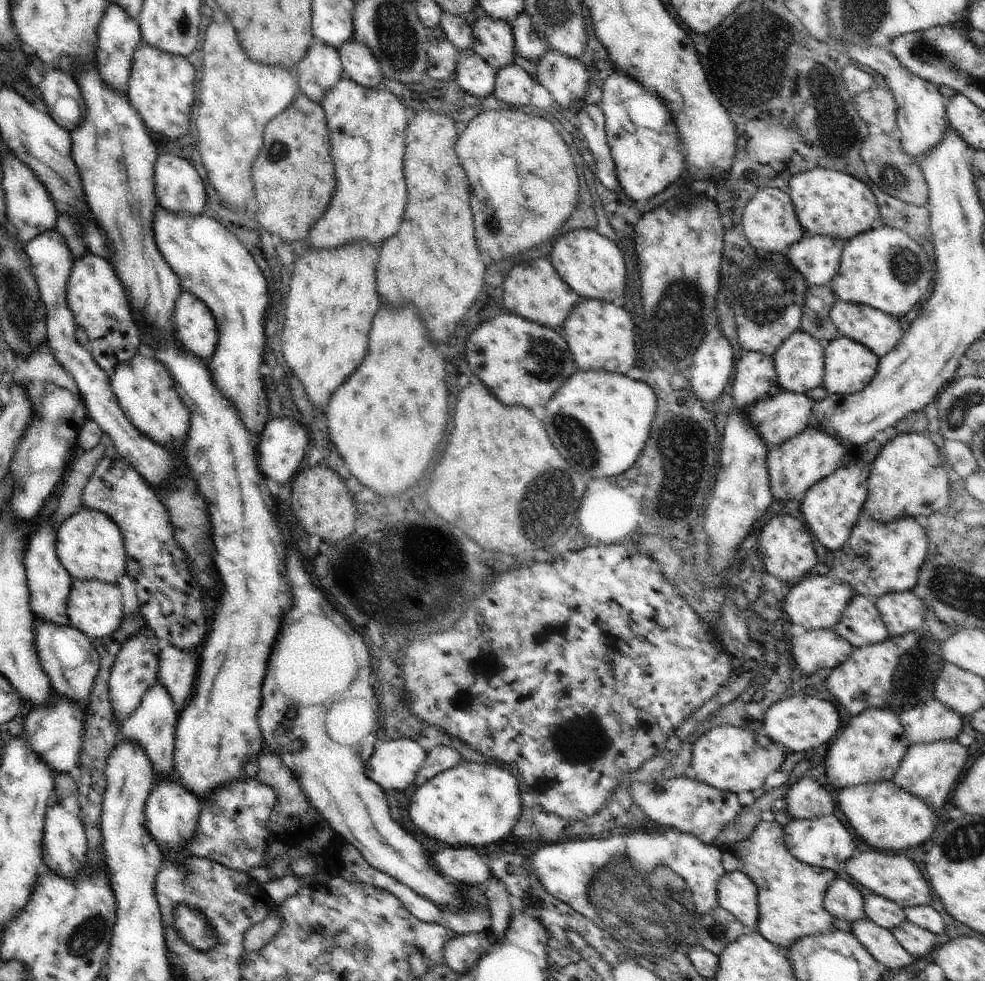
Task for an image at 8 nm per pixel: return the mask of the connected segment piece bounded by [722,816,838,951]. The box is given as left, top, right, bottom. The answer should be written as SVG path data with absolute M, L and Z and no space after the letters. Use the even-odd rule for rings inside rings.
M771 817L760 821L748 838L724 847L722 866L727 873L743 872L756 885L760 914L756 932L768 942L787 951L801 938L832 929L834 917L824 908L823 898L838 874L796 860L786 848L784 827Z

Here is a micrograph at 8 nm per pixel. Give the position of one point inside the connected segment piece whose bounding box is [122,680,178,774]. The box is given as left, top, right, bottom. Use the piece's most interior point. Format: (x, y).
(154, 724)

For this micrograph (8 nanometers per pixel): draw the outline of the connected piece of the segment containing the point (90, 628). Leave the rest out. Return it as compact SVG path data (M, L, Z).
M72 579L72 590L67 600L67 615L70 625L83 632L87 637L101 640L114 634L120 628L125 614L122 606L122 593L117 584L98 580Z

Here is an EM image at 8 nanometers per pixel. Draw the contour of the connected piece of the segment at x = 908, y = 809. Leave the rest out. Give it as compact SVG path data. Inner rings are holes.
M894 781L875 782L843 788L837 796L837 808L846 818L856 834L876 850L908 850L927 842L936 826L934 810L920 798L908 794Z

